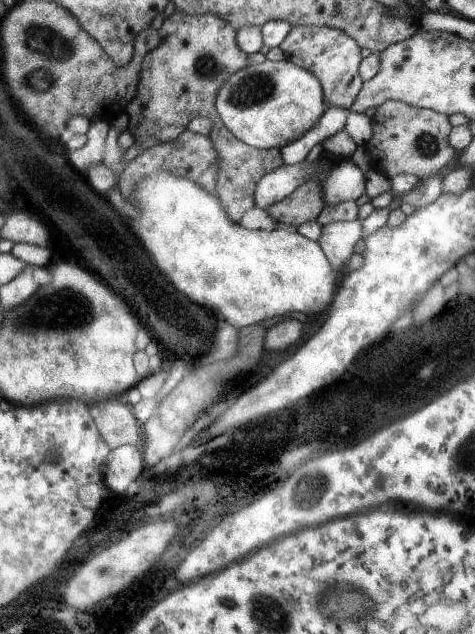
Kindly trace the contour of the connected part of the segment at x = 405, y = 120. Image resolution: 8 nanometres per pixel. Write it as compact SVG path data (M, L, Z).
M386 100L375 108L375 113L370 118L370 123L372 136L363 145L366 154L369 156L369 167L378 173L384 174L388 179L400 174L412 174L417 178L432 176L454 157L455 149L447 140L451 131L447 114L441 114L426 108L417 108L400 100Z

